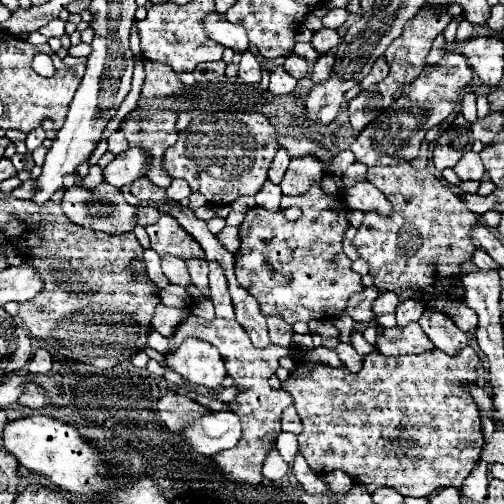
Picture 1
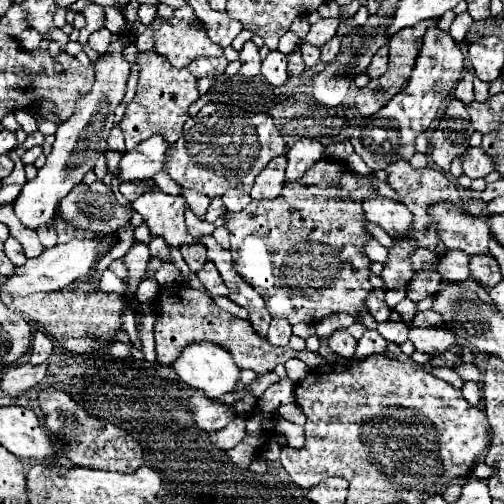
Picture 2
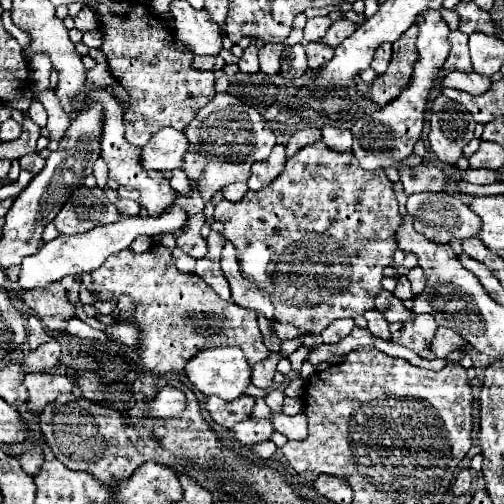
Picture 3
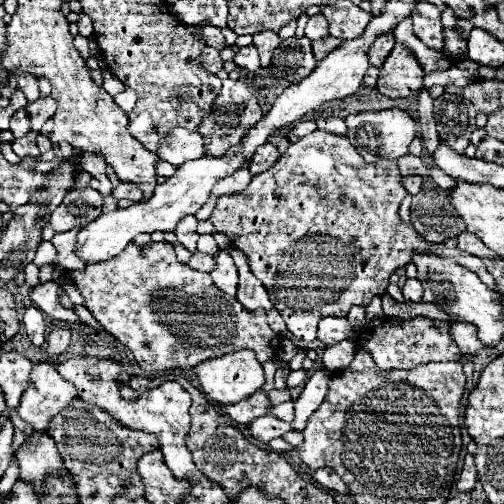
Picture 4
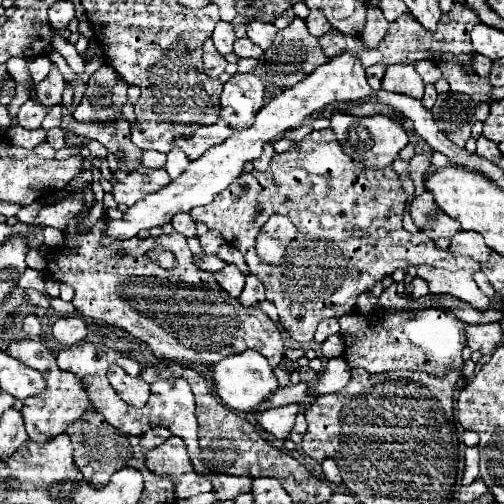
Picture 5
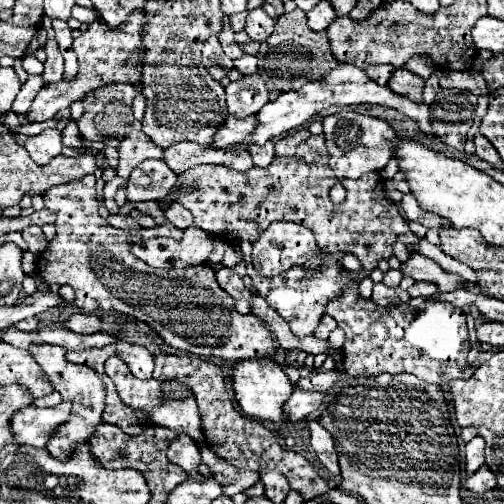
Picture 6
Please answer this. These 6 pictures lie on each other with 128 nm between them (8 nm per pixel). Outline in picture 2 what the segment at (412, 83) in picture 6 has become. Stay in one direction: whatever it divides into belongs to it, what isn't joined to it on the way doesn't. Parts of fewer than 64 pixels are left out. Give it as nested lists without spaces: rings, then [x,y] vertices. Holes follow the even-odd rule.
[[[424,20],[424,22],[420,22],[420,24],[412,26],[412,28],[404,28],[404,30],[396,32],[396,36],[390,38],[390,44],[388,44],[388,48],[390,48],[390,54],[388,54],[388,58],[390,58],[390,60],[388,60],[388,70],[386,70],[380,78],[370,80],[368,86],[364,86],[364,88],[358,92],[358,96],[356,96],[356,108],[358,108],[360,116],[372,116],[372,114],[378,112],[382,106],[386,106],[388,100],[392,100],[392,96],[398,94],[398,92],[408,84],[410,74],[412,74],[412,68],[414,68],[414,64],[416,64],[416,56],[418,56],[418,52],[420,52],[420,48],[422,48],[422,36],[426,34],[428,28],[432,28],[432,26],[436,26],[436,24],[438,24],[436,20]]]

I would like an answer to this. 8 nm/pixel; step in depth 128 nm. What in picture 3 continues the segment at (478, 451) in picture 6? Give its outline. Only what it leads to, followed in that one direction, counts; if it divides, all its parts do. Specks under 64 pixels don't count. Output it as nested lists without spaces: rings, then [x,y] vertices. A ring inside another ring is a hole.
[[[462,470],[462,472],[458,474],[458,478],[454,480],[454,484],[452,484],[450,492],[452,492],[454,496],[460,496],[460,494],[466,494],[466,492],[468,492],[468,488],[470,488],[470,482],[472,482],[472,476],[470,476],[470,470]]]

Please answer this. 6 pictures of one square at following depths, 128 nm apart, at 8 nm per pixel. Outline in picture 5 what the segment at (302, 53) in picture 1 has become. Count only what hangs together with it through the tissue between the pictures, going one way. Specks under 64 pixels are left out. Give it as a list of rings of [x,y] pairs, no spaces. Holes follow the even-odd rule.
[[[454,4],[452,10],[440,18],[436,32],[424,30],[410,14],[406,14],[406,16],[400,16],[396,22],[390,24],[386,38],[374,50],[368,50],[358,36],[344,36],[336,30],[330,30],[324,36],[320,36],[318,44],[328,58],[338,56],[342,52],[354,52],[362,60],[364,66],[372,66],[372,64],[386,64],[386,66],[388,64],[414,64],[414,60],[422,60],[422,58],[432,60],[442,70],[442,76],[448,80],[452,92],[468,94],[476,104],[480,104],[480,102],[490,104],[490,102],[494,102],[490,80],[480,78],[472,70],[474,50],[472,50],[472,42],[470,42],[470,30],[478,22],[480,22],[480,18],[476,16],[476,12],[470,12],[462,4]]]

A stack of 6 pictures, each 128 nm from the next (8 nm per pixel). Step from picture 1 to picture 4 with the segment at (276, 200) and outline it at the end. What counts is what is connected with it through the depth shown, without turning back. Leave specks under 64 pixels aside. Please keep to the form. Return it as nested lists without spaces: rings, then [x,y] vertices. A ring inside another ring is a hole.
[[[266,142],[264,146],[256,148],[256,152],[254,152],[252,160],[248,162],[248,168],[250,168],[252,176],[256,176],[256,174],[260,174],[260,172],[266,172],[272,164],[276,164],[276,160],[278,160],[278,158],[280,158],[278,148],[276,148],[274,144]]]

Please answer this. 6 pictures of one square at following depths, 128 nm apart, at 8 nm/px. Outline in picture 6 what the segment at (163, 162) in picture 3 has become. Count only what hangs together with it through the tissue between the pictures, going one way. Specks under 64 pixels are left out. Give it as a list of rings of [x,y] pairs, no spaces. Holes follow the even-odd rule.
[[[228,116],[226,122],[218,128],[216,136],[212,138],[212,144],[206,146],[206,148],[228,148],[230,144],[236,144],[236,142],[244,142],[256,128],[256,116],[248,116],[244,120],[238,120],[234,116]]]

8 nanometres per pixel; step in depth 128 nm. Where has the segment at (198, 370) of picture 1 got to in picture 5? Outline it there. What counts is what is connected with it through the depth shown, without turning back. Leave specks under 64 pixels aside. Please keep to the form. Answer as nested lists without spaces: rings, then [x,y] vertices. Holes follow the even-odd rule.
[[[248,350],[248,352],[236,354],[236,356],[228,356],[220,362],[216,362],[212,366],[212,384],[214,384],[216,396],[228,408],[234,408],[238,412],[250,412],[252,408],[262,404],[278,388],[268,360],[264,360],[264,356],[256,350]]]

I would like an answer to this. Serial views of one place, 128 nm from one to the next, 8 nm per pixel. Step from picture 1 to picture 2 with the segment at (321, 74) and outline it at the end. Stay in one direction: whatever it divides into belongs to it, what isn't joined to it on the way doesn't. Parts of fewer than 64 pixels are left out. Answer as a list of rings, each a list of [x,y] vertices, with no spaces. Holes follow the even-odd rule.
[[[334,36],[324,48],[322,48],[322,54],[320,54],[320,62],[324,62],[324,64],[328,64],[328,62],[332,62],[334,60],[334,56],[340,52],[340,38],[338,36]]]

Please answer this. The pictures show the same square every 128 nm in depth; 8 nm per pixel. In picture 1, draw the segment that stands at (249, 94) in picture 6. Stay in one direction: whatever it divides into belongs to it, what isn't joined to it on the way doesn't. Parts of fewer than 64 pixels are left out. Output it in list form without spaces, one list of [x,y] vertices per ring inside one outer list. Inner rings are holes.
[[[200,112],[194,116],[184,132],[178,134],[178,142],[164,154],[164,168],[174,178],[182,178],[190,184],[192,192],[200,192],[210,206],[228,206],[240,196],[254,196],[268,178],[268,168],[278,152],[274,138],[276,128],[258,112]]]

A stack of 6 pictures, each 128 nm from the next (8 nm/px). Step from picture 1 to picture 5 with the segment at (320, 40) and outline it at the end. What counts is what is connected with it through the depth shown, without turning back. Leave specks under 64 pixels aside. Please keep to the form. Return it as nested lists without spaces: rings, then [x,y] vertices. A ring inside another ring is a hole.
[[[310,10],[310,14],[308,14],[308,18],[306,18],[306,26],[308,26],[308,32],[312,34],[312,36],[322,36],[322,34],[326,34],[328,30],[330,30],[330,24],[328,24],[328,20],[322,16],[322,12],[320,10]]]

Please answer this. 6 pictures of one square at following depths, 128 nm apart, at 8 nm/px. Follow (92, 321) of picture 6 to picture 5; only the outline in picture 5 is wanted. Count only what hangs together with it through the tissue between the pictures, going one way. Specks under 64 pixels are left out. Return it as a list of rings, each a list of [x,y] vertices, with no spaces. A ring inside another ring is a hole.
[[[60,316],[52,326],[52,336],[56,342],[74,346],[86,336],[86,324],[80,316]]]

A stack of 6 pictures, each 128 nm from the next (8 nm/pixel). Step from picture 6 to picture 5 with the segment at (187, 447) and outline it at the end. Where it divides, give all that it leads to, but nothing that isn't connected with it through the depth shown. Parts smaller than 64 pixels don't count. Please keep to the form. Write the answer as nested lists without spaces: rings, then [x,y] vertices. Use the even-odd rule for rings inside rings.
[[[176,436],[168,438],[164,444],[150,450],[146,454],[146,466],[156,476],[168,476],[174,482],[174,492],[178,500],[212,490],[210,480],[194,472],[186,446]]]

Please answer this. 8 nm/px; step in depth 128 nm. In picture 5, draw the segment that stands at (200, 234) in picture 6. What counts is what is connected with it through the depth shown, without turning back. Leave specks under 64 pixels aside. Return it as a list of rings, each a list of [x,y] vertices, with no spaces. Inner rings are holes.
[[[160,248],[152,250],[152,252],[150,252],[150,258],[156,260],[158,264],[162,264],[164,268],[174,268],[174,266],[176,266],[176,258],[174,258],[170,252],[164,252],[164,250],[160,250]]]

